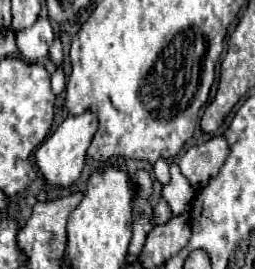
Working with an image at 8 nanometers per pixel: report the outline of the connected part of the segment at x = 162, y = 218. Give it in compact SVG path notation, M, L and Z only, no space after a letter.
M160 197L158 199L158 205L154 207L154 223L156 225L158 223L166 223L166 219L170 219L170 215L172 215L172 211L170 211L168 203L164 201L164 197Z

